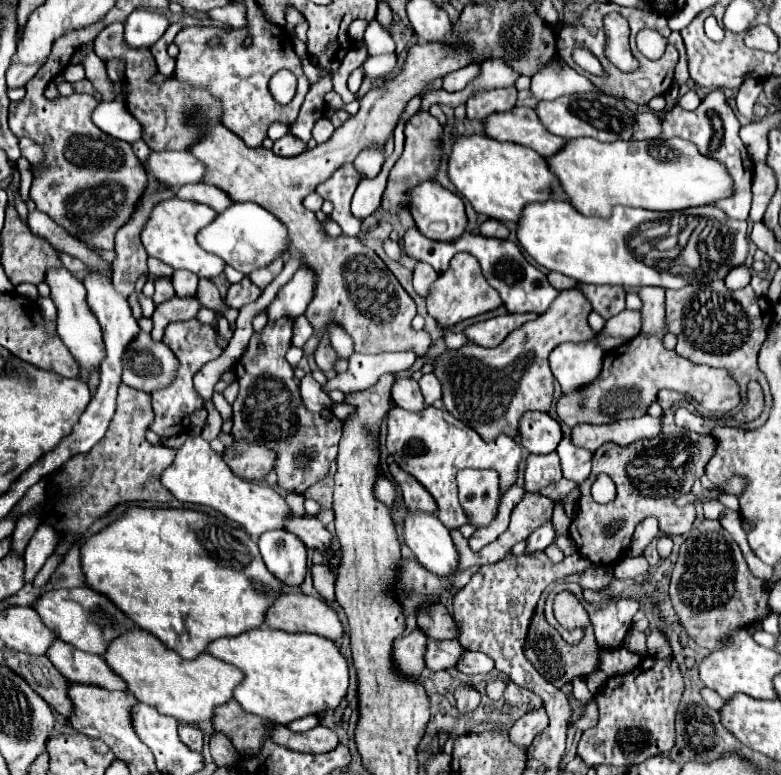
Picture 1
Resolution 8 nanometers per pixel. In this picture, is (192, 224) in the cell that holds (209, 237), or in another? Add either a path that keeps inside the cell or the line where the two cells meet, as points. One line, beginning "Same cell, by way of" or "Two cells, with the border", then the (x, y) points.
Two cells, with the border (219, 213), (218, 217), (211, 224), (200, 230), (197, 239), (198, 244), (204, 250), (216, 254), (227, 265)

